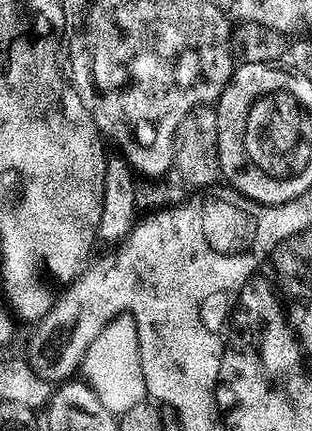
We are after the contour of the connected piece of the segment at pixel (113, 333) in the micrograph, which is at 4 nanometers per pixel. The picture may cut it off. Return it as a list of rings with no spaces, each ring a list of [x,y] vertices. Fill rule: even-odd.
[[[121,313],[111,321],[93,339],[87,348],[81,366],[82,376],[90,386],[97,399],[110,413],[120,414],[129,411],[129,407],[137,407],[148,396],[145,375],[141,375],[141,351],[139,350],[139,336],[137,323],[131,314]]]

